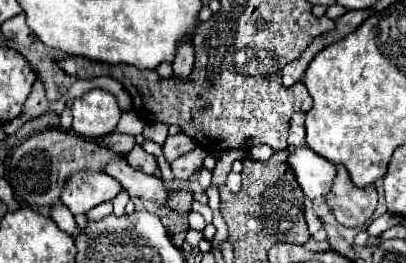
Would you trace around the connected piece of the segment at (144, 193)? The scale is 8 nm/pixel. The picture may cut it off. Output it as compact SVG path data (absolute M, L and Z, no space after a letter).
M115 159L115 163L107 163L107 175L115 177L131 197L143 197L151 199L157 205L167 203L167 189L163 187L161 179L155 175L145 175L137 169L133 169L129 163L123 163L123 159Z

